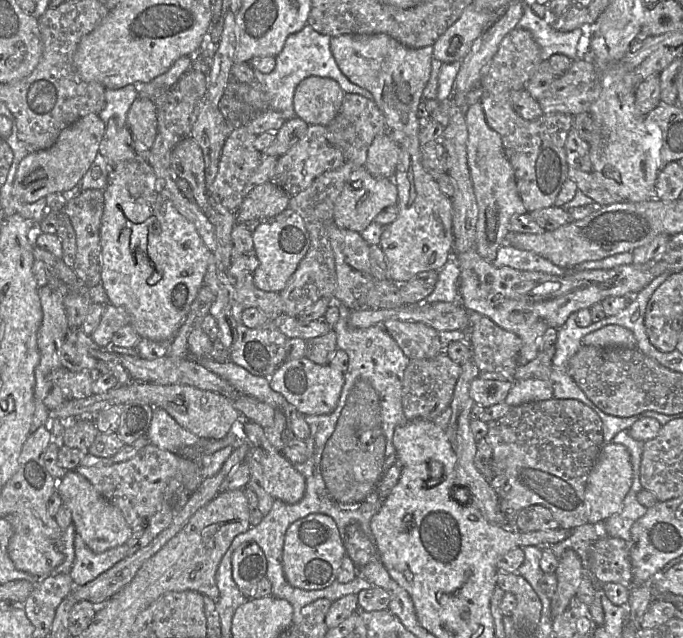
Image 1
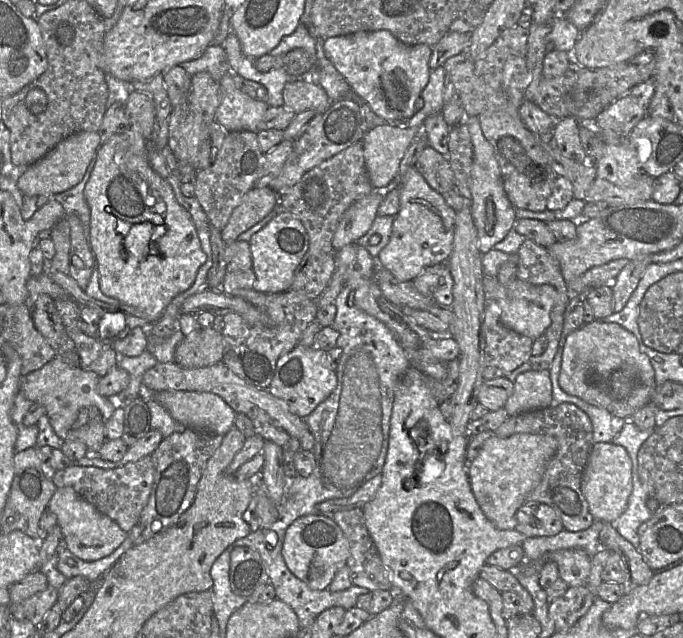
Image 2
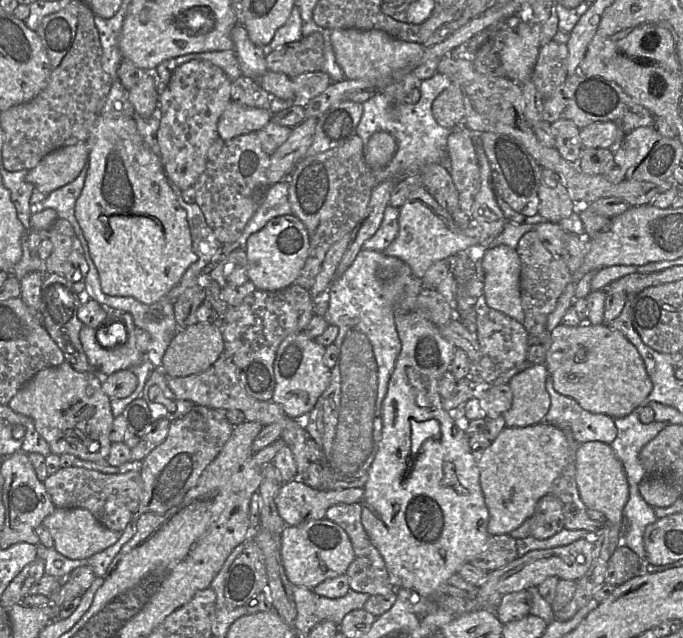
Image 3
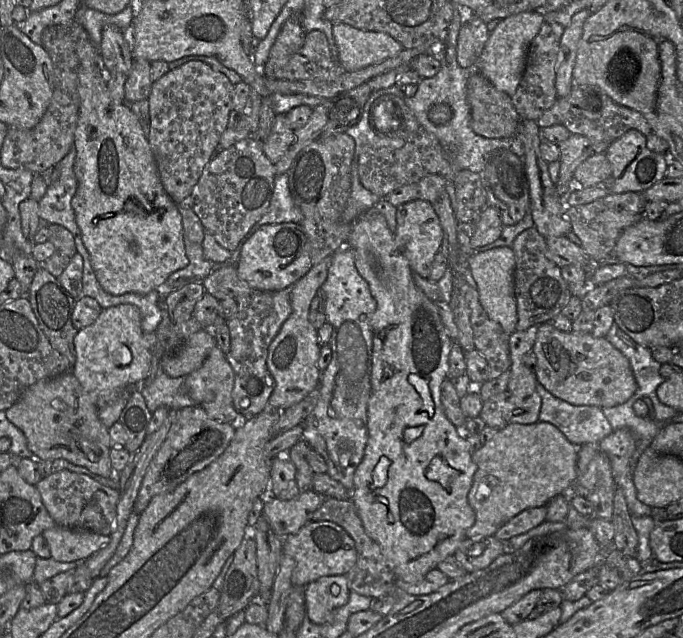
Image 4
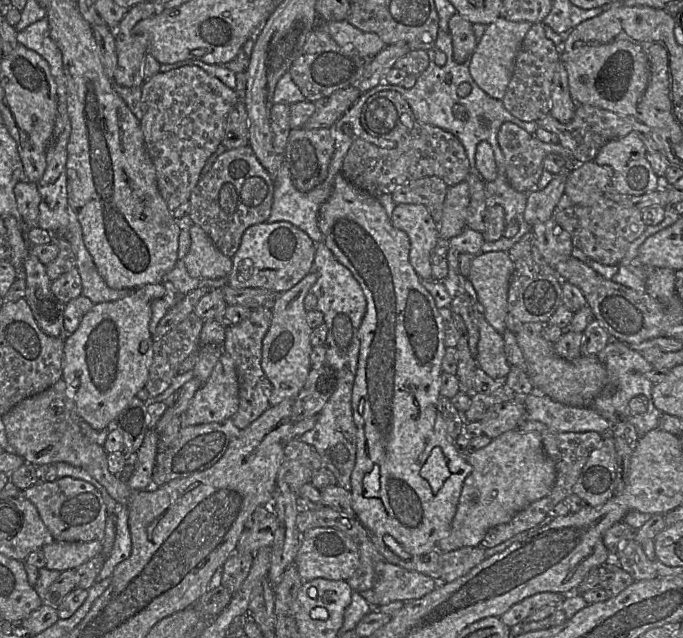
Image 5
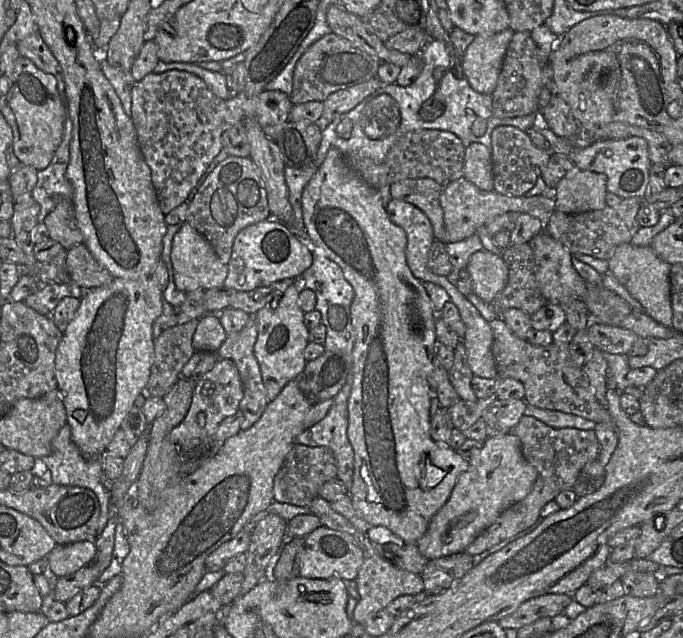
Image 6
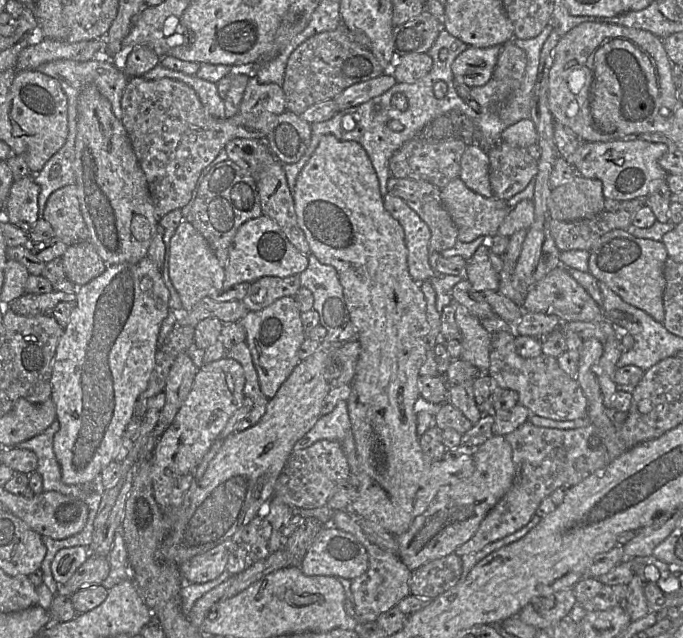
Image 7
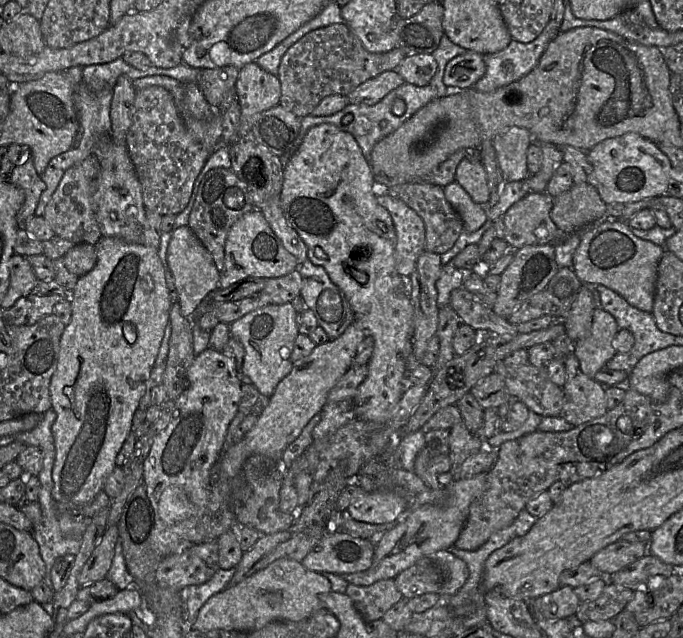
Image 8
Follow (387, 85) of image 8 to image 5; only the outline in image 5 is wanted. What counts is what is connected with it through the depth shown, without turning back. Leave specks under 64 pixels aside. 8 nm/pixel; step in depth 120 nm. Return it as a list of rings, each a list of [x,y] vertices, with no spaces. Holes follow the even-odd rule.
[[[357,86],[340,89],[316,102],[315,111],[302,127],[306,129],[330,128],[359,99]]]

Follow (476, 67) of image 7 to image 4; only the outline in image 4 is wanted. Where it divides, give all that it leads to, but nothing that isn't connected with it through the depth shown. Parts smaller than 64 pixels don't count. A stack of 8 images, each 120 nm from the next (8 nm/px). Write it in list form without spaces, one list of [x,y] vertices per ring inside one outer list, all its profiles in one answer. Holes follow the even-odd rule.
[[[541,10],[521,12],[501,19],[490,32],[478,58],[477,69],[497,90],[510,96],[515,93],[523,75],[528,48],[544,21]]]

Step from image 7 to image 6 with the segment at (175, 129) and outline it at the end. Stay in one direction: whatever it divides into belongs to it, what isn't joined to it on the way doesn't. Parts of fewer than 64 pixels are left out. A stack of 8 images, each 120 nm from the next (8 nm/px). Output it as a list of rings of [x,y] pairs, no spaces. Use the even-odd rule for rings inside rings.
[[[181,70],[150,73],[137,81],[131,90],[131,119],[137,131],[138,143],[145,161],[151,169],[151,179],[160,208],[164,215],[187,202],[187,198],[211,161],[223,147],[223,134],[237,123],[254,118],[267,137],[277,138],[284,125],[290,120],[292,102],[280,91],[264,90],[248,97],[243,91],[227,100],[218,98],[198,76]]]

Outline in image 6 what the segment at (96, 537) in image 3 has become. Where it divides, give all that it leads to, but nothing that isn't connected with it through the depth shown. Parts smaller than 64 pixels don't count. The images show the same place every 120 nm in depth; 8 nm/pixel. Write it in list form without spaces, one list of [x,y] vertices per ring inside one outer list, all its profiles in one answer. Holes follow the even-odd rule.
[[[77,541],[56,545],[47,555],[46,562],[57,577],[67,576],[87,565],[96,552],[95,541]]]

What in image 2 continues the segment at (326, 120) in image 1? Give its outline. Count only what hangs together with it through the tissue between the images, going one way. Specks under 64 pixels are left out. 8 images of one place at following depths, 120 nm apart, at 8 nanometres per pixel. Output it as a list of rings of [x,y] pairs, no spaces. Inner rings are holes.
[[[294,79],[285,84],[283,100],[283,106],[295,114],[306,110],[324,113],[333,102],[316,82],[303,79]]]

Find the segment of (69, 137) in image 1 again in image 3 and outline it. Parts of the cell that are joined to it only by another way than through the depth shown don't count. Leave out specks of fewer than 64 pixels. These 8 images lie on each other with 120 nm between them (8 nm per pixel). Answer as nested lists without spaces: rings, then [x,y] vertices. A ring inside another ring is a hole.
[[[86,141],[63,146],[45,156],[40,163],[28,171],[26,181],[33,184],[35,189],[48,195],[51,192],[74,181],[88,161],[89,145]]]

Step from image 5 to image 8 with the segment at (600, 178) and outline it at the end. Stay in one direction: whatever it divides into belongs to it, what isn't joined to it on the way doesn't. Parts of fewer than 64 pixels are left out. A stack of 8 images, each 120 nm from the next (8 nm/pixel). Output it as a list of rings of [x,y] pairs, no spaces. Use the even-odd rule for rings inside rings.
[[[589,183],[573,185],[553,198],[551,219],[563,234],[581,233],[605,219],[606,204]]]

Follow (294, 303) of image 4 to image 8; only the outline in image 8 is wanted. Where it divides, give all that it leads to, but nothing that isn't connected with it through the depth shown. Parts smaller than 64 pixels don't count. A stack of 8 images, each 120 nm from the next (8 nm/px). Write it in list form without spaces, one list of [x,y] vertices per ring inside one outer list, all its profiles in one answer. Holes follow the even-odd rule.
[[[291,302],[268,304],[256,309],[229,325],[231,337],[241,343],[245,350],[240,373],[247,376],[262,396],[270,398],[278,383],[293,368],[291,354],[299,334],[295,311]]]

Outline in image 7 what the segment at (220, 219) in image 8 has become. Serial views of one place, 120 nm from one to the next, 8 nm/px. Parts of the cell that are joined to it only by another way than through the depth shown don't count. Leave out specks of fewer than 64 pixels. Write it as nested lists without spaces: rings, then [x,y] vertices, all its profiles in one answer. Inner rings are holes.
[[[227,159],[205,175],[194,204],[184,219],[206,239],[221,267],[228,261],[228,248],[239,227],[249,219],[262,215],[258,189],[253,177]]]

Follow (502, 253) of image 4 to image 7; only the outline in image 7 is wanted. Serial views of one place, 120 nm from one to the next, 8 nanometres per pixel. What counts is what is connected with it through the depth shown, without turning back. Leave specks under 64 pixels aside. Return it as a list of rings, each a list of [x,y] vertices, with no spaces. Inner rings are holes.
[[[484,242],[467,261],[464,271],[472,288],[480,293],[485,291],[497,291],[500,284],[499,274],[495,272],[489,259],[489,244]]]

